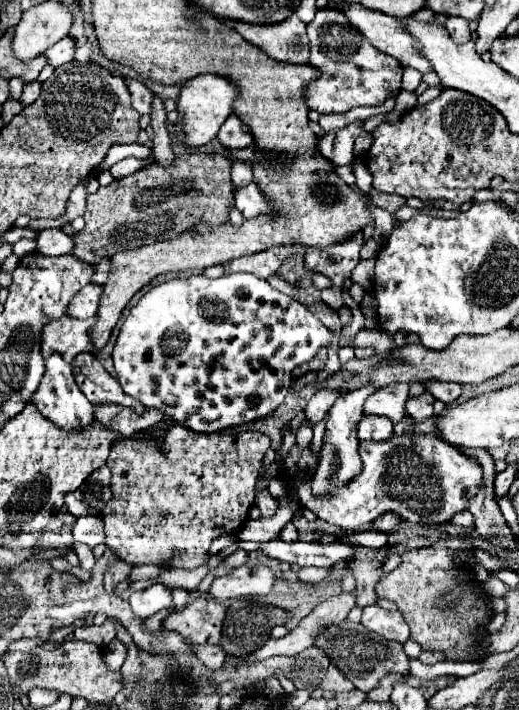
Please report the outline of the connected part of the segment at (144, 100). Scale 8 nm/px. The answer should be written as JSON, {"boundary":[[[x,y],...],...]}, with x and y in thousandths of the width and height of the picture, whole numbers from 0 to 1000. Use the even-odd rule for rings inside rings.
{"boundary":[[[245,113],[245,121],[249,121],[252,138],[256,138],[256,152],[268,161],[291,161],[291,144],[295,144],[291,127],[264,113]]]}

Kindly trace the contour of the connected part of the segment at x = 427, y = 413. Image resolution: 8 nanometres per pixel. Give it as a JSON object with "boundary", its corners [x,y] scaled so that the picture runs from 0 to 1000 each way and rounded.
{"boundary":[[[819,549],[811,558],[784,563],[784,583],[788,583],[800,594],[823,592],[823,589],[834,586],[834,566],[838,566],[838,561],[830,558],[830,552]]]}

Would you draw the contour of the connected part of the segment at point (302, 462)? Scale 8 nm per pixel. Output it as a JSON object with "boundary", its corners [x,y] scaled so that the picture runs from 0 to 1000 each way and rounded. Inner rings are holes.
{"boundary":[[[796,611],[757,614],[746,623],[696,623],[692,639],[699,665],[638,701],[611,701],[599,696],[599,676],[588,676],[588,668],[615,651],[615,642],[603,645],[599,631],[580,634],[568,625],[549,648],[549,662],[561,668],[557,685],[565,685],[580,713],[595,715],[611,730],[669,746],[696,746],[742,721],[765,721],[784,735],[857,738],[869,735],[881,721],[900,718],[900,707],[927,687],[931,659],[923,651],[842,614]]]}

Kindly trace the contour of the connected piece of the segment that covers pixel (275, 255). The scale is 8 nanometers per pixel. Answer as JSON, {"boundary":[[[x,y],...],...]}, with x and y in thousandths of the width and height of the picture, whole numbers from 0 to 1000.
{"boundary":[[[526,346],[507,355],[491,355],[484,361],[445,366],[445,369],[430,372],[430,380],[434,380],[434,386],[484,383],[484,386],[514,394],[518,389],[534,386],[545,366],[553,366],[561,358],[565,358],[565,346]]]}

